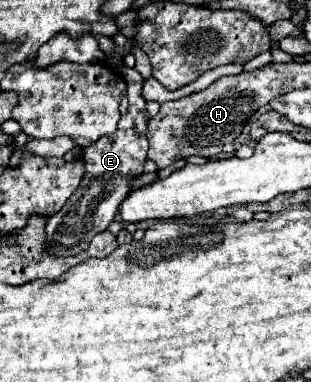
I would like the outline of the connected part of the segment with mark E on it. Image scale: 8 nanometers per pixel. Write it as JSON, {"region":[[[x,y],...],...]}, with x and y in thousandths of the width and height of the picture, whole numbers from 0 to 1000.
{"region":[[[399,181],[399,207],[412,217],[418,280],[399,306],[386,306],[379,338],[360,353],[322,359],[309,374],[264,390],[264,421],[277,427],[277,453],[244,495],[244,505],[212,526],[212,537],[154,573],[148,584],[148,657],[174,673],[251,668],[283,652],[296,620],[322,605],[341,605],[354,579],[379,558],[379,537],[424,495],[424,469],[463,453],[463,421],[476,395],[476,312],[469,312],[469,264],[457,259],[457,196],[437,181]]]}

